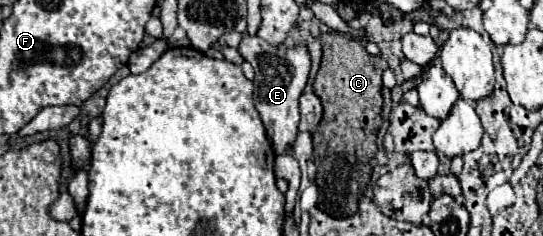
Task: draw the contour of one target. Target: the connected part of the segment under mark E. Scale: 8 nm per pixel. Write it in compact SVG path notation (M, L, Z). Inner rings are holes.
M244 33L244 39L238 45L240 55L254 67L256 77L254 77L254 105L260 113L260 119L264 123L266 135L270 137L274 145L276 155L284 155L296 141L298 135L298 99L302 95L302 89L308 79L310 71L310 55L304 45L296 49L280 49L280 47L270 47L266 41L260 37L252 37Z

